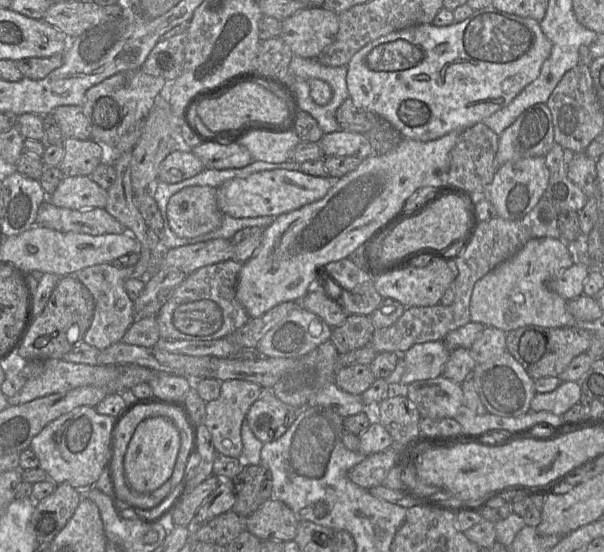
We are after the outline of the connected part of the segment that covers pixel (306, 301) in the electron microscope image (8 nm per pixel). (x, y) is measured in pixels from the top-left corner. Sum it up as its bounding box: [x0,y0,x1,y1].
[300,289,348,328]

